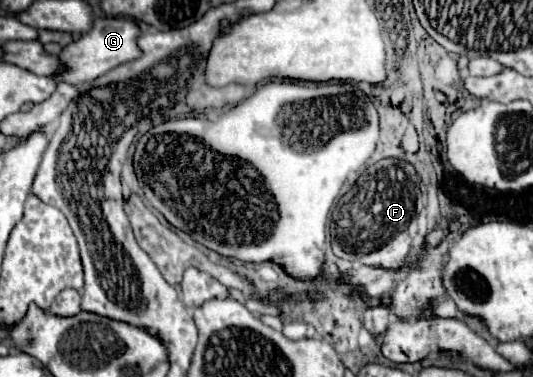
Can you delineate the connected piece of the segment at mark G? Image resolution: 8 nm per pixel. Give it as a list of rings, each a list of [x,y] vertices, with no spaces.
[[[117,17],[95,19],[91,31],[87,31],[81,39],[77,39],[71,45],[61,49],[59,59],[63,59],[63,63],[67,63],[67,71],[63,71],[63,75],[51,75],[51,79],[55,79],[55,83],[61,83],[63,79],[67,79],[67,83],[75,83],[75,87],[81,87],[87,81],[95,81],[99,75],[105,75],[107,71],[115,69],[117,65],[133,61],[141,55],[137,43],[135,43],[137,35],[139,35],[139,27],[131,19],[117,19]]]

